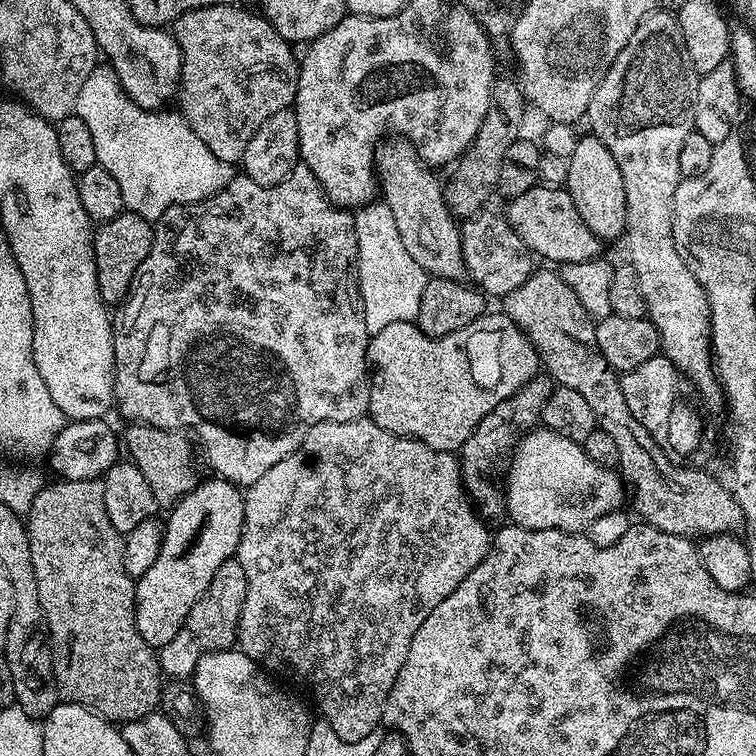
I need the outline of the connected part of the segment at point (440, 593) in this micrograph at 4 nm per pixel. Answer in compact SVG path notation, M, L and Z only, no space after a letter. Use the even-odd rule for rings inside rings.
M371 418L347 420L346 422L330 422L327 420L318 426L314 426L289 456L282 458L282 462L278 462L275 466L270 466L270 470L266 470L266 474L262 474L262 478L258 478L258 482L247 485L244 492L244 525L240 535L240 545L236 548L235 555L235 559L240 561L242 570L246 570L246 602L242 602L242 614L240 615L239 651L245 652L253 662L259 664L261 668L269 673L289 672L294 679L301 680L312 691L312 696L316 699L317 706L320 707L319 715L334 730L334 734L338 734L338 738L342 738L351 744L366 739L366 737L373 735L377 731L376 727L381 727L386 698L390 698L390 690L394 686L394 678L398 678L398 670L402 670L402 662L406 662L406 654L410 654L410 642L414 642L414 634L418 634L418 626L422 626L422 622L426 622L426 617L430 615L430 610L434 610L434 606L438 606L438 602L442 602L442 598L450 595L486 558L490 547L490 531L488 532L487 526L483 523L487 524L474 507L465 489L464 473L461 471L460 461L456 452L436 450L426 446L426 442L412 440L409 436L395 436L390 430L382 430L382 426L375 424Z

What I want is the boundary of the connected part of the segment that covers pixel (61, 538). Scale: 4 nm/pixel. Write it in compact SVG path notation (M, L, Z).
M103 479L98 480L61 480L56 484L45 483L34 498L34 502L26 513L26 527L30 542L30 562L34 562L34 578L38 582L38 602L42 602L44 623L48 625L48 638L52 645L52 665L56 679L56 691L61 701L77 704L97 712L105 720L113 722L127 722L141 720L157 711L161 707L160 690L162 687L162 673L157 649L152 648L138 634L136 625L136 580L124 569L124 536L114 530L114 522L110 522L110 514L106 514L106 490Z

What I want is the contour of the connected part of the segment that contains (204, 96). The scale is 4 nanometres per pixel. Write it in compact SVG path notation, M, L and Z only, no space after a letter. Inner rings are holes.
M232 2L190 10L174 21L170 31L178 42L182 58L178 85L179 115L184 117L190 130L210 146L214 158L233 166L239 165L250 138L254 138L254 130L258 130L266 118L278 114L278 110L289 110L295 105L300 69L298 56L292 53L293 45L282 39L263 15L256 13L255 16L244 8L235 8Z

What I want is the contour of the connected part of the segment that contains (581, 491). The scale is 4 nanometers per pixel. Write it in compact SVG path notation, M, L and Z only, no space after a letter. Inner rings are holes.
M537 426L524 437L516 446L516 451L511 453L509 464L506 464L506 483L503 485L502 491L506 497L506 512L510 517L511 523L521 528L533 528L534 530L562 530L563 532L583 533L594 522L594 518L602 518L602 514L610 514L611 512L619 512L626 504L626 484L622 479L621 473L616 468L607 468L598 462L594 462L594 458L587 456L584 452L584 445L579 440L571 440L562 434L558 434L554 429L547 426Z

